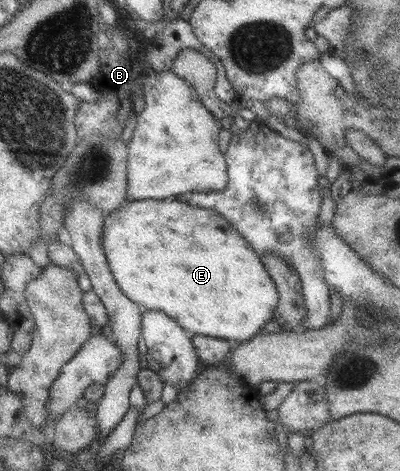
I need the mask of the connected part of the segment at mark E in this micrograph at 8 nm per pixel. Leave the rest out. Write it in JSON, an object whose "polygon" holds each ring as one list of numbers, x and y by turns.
{"polygon":[[172,198,125,201,104,216,100,242,107,265,121,294,142,309,163,311,190,336,205,335,232,344,251,339,272,319,278,298,271,278,260,258,227,227,219,213]]}

